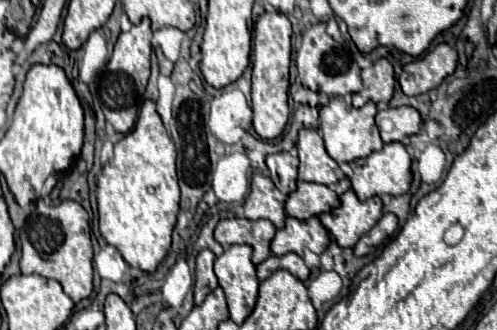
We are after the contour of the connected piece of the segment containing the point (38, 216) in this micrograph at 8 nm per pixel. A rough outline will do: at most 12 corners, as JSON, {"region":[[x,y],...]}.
{"region":[[37,203],[21,231],[21,273],[93,291],[89,215]]}

